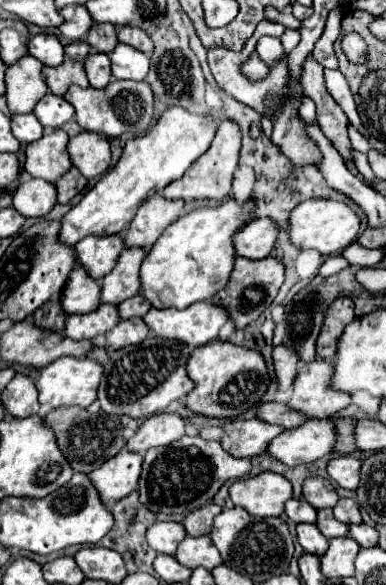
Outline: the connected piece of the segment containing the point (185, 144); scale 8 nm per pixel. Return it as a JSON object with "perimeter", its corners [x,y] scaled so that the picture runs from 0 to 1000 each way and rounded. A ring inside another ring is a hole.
{"perimeter":[[[446,181],[415,198],[389,229],[332,239],[316,270],[290,287],[290,294],[275,294],[254,308],[254,315],[228,332],[218,332],[218,338],[176,366],[166,366],[155,379],[150,414],[192,421],[223,403],[316,400],[363,349],[373,349],[394,332],[420,328],[425,318],[435,318],[440,311],[461,308],[487,291],[487,284],[539,256],[560,219],[539,212],[528,215],[523,205],[539,202],[518,195],[492,195],[466,181]]]}

